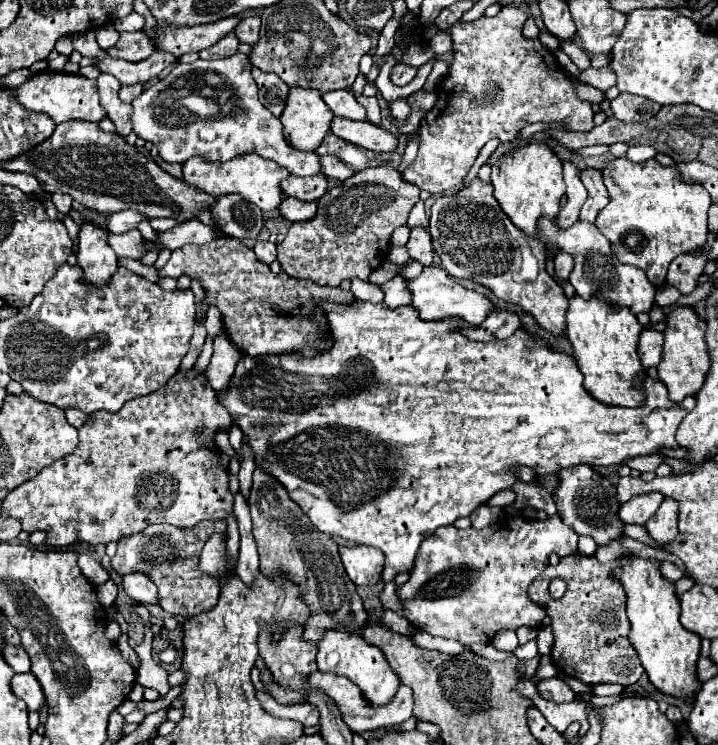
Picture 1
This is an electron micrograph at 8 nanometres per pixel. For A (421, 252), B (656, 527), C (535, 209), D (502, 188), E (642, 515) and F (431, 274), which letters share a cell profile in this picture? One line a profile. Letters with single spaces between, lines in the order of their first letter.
A
B
C D
E
F

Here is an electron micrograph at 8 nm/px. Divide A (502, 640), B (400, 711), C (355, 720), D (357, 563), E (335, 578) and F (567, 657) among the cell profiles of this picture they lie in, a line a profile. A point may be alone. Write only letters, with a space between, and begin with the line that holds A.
A
B C
D
E
F

